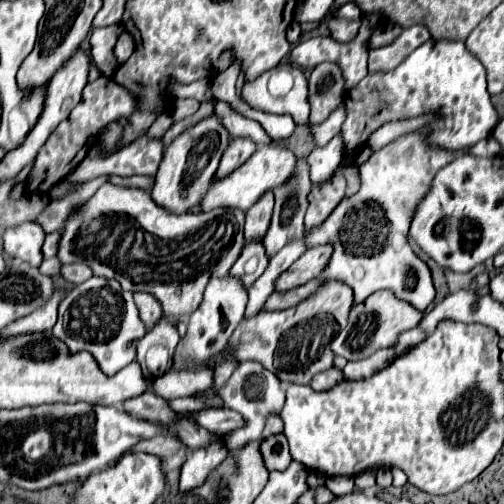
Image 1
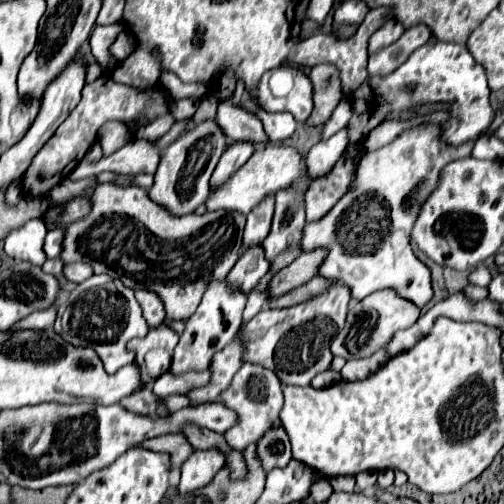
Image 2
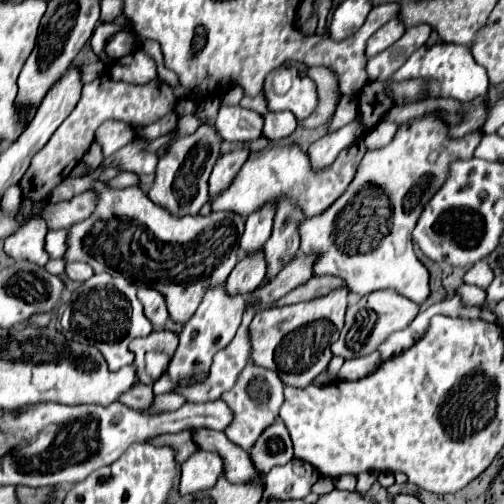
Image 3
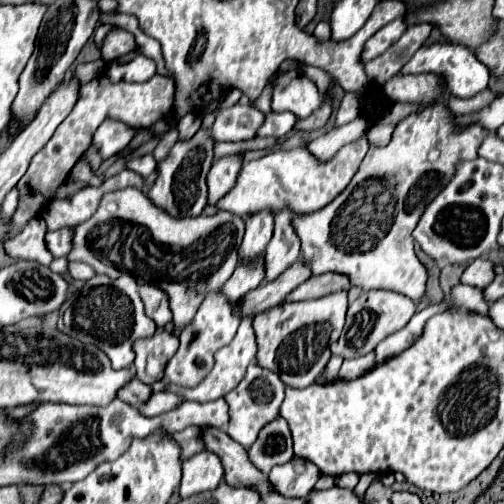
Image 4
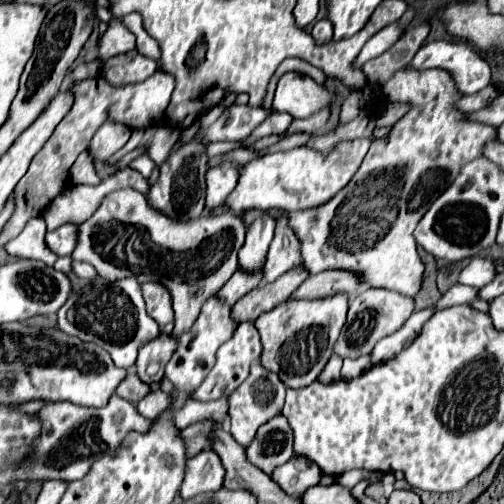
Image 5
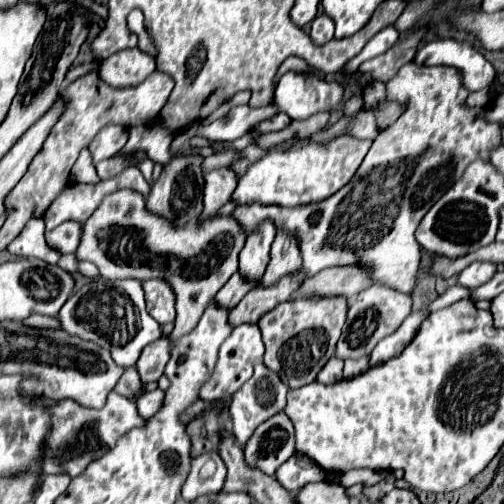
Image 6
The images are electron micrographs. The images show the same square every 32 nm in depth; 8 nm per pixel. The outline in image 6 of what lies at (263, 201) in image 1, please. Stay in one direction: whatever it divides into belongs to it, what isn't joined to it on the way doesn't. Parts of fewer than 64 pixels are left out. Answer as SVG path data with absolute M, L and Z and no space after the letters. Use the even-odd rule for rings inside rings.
M264 220L264 224L258 224L256 232L250 232L246 236L246 244L240 252L240 274L242 276L250 280L262 278L266 264L268 264L274 234L276 234L276 226L272 224L272 220Z

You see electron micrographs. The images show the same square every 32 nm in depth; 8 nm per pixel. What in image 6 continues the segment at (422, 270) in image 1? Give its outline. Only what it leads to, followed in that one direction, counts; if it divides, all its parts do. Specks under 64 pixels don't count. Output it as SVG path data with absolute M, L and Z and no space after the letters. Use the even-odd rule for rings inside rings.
M414 62L402 66L392 80L386 82L386 98L400 102L406 106L406 112L380 136L374 140L370 152L360 164L358 172L352 180L340 188L334 196L298 208L278 208L278 206L240 206L232 212L232 216L240 222L244 232L250 232L266 218L272 218L276 226L288 228L302 252L302 270L306 276L314 276L316 272L330 266L364 266L372 272L374 284L390 286L398 292L412 294L416 288L416 276L420 272L420 246L414 238L414 230L424 214L432 208L432 204L462 176L466 166L476 158L488 160L490 148L500 144L500 124L486 122L478 118L482 108L466 108L462 102L468 92L460 86L460 72L444 66L416 66Z

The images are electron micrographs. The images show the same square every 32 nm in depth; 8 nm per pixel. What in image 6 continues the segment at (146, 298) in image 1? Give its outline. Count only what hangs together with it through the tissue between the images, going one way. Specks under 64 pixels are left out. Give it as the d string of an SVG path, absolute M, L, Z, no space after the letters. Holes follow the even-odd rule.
M146 280L142 282L148 314L160 324L174 322L174 292L164 280Z

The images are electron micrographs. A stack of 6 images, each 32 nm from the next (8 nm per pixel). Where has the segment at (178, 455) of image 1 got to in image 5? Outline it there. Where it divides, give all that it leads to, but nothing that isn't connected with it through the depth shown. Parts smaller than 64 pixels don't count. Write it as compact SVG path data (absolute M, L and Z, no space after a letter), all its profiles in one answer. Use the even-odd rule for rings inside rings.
M198 422L180 432L180 436L184 436L184 444L188 444L188 458L192 458L204 450L210 450L208 434L214 428L216 428L216 424L212 424L212 422Z

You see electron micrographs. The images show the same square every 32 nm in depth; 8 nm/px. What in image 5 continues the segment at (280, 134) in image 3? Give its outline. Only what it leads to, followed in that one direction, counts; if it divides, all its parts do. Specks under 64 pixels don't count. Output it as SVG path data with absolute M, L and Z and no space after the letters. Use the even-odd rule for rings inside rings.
M272 112L266 120L264 120L250 136L240 141L243 147L247 148L253 144L256 140L264 138L264 136L270 136L270 134L284 134L290 124L292 124L292 116L288 114L278 114L278 112Z

